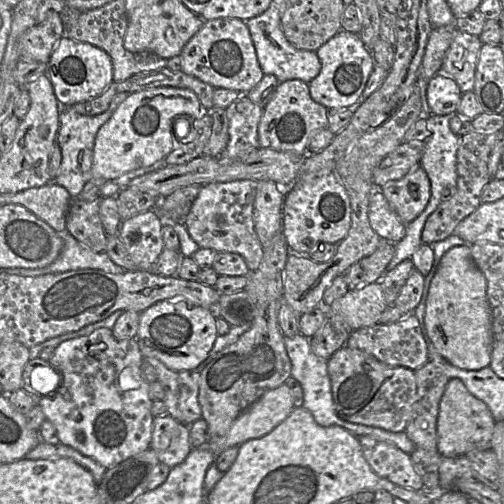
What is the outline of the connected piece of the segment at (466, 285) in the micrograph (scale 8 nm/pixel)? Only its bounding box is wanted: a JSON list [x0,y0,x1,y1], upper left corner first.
[424,245,493,370]

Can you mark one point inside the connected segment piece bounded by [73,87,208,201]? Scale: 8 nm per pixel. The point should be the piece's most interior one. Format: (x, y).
(139, 134)

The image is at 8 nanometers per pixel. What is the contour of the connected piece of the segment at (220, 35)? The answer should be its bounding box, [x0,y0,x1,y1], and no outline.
[180,18,264,93]

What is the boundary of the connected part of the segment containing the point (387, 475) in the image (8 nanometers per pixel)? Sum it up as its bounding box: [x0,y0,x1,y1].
[358,436,423,489]

